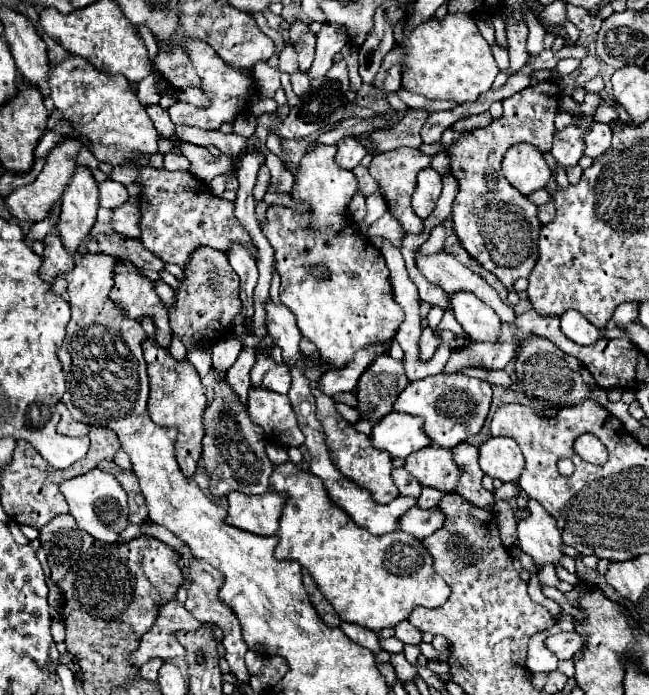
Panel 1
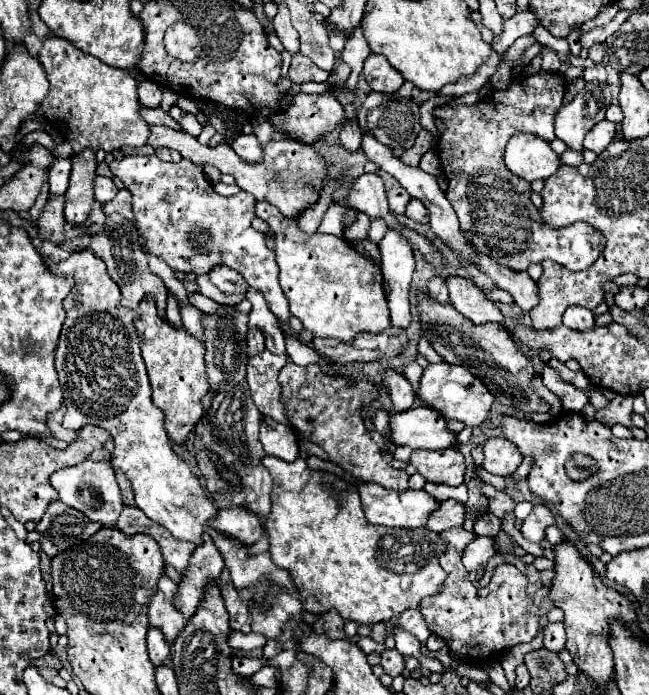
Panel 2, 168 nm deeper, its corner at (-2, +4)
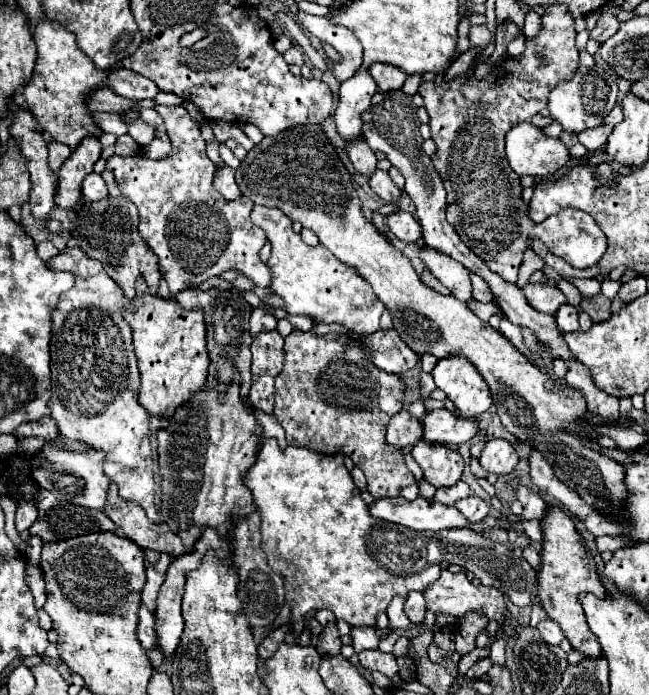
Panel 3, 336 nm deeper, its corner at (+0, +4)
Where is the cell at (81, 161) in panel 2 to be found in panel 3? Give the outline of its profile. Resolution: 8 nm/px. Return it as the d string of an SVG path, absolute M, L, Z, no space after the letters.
M86 137L86 141L82 141L82 145L78 145L78 149L74 149L72 155L64 161L58 173L58 207L74 211L78 205L84 203L82 181L94 171L94 163L100 159L100 153L100 141L94 137Z

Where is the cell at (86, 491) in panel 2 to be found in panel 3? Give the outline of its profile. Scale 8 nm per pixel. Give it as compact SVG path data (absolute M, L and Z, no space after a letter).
M46 445L44 453L46 453L46 461L38 471L34 471L34 475L38 477L38 485L42 485L42 489L52 491L62 501L70 501L74 505L82 505L88 509L102 511L106 507L110 479L102 471L102 463L104 463L102 451L92 449L86 453L72 453L72 451L62 451L52 445Z

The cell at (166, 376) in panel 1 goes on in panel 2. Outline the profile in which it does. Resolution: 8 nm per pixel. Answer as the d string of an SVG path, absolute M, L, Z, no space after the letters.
M144 297L138 307L138 319L134 321L136 333L140 337L142 359L148 369L148 379L152 385L152 403L164 411L164 429L180 445L186 435L202 419L202 397L208 393L210 383L204 365L204 345L186 329L176 329L156 313L156 305L150 297Z

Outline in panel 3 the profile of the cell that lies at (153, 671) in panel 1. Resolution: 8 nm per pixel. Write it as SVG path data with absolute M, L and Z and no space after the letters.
M140 605L138 617L140 617L140 623L138 623L138 639L140 639L142 647L146 651L156 649L158 647L158 635L156 635L156 625L154 625L156 619L154 619L154 615L146 609L146 605Z

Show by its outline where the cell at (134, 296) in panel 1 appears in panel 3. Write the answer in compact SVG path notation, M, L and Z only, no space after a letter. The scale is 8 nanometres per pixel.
M106 197L102 201L86 201L76 209L76 219L72 223L72 235L78 239L78 247L88 257L98 259L104 265L104 271L114 279L124 295L132 299L136 295L134 283L138 277L144 277L152 295L158 295L160 285L160 271L158 271L158 257L150 253L150 247L138 235L138 209L134 203L126 201L126 197Z

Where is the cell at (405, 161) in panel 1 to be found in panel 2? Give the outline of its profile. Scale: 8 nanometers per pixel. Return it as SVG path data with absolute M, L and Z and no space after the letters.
M378 171L378 175L384 179L384 183L388 183L388 187L386 187L386 195L388 195L388 205L390 205L390 209L392 209L394 213L400 213L400 215L402 215L402 213L406 211L408 201L410 201L406 189L404 189L398 181L394 181L392 177L388 177L388 173Z

